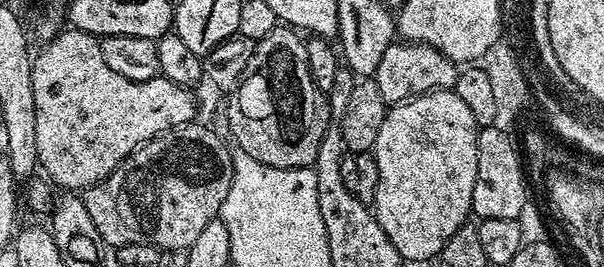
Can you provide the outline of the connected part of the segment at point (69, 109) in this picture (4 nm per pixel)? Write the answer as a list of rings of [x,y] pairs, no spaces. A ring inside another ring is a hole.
[[[63,29],[43,45],[46,47],[39,54],[37,51],[33,55],[30,67],[32,96],[36,104],[38,164],[41,173],[55,187],[63,186],[61,189],[66,192],[85,192],[90,186],[95,186],[139,146],[179,126],[193,123],[194,113],[198,110],[193,89],[177,86],[161,76],[151,82],[133,82],[112,72],[112,68],[104,64],[98,43],[99,39],[88,32]]]

